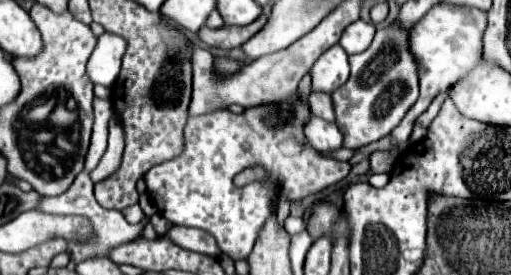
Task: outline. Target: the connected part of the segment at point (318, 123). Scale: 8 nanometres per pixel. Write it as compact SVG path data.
M311 118L305 126L309 142L321 152L321 154L331 154L343 148L343 134L339 132L337 124L325 122L321 118Z

